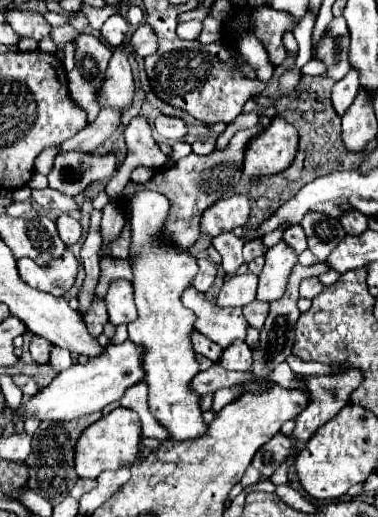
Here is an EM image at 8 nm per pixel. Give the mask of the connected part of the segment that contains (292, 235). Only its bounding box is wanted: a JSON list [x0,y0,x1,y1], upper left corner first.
[283,225,307,253]

